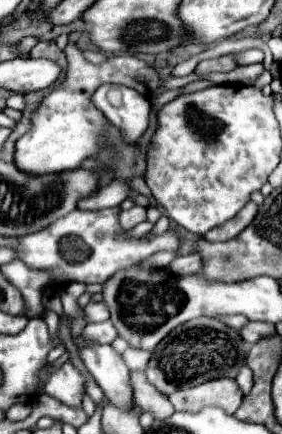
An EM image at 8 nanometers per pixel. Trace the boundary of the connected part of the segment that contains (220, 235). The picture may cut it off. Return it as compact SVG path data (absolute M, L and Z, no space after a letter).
M250 201L232 221L226 221L224 225L210 229L210 231L204 235L204 239L206 239L206 241L212 241L212 243L214 243L214 241L228 241L228 239L234 239L236 235L240 235L240 233L252 223L256 211L258 211L258 205L254 205L254 203Z

